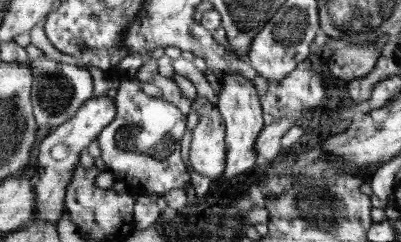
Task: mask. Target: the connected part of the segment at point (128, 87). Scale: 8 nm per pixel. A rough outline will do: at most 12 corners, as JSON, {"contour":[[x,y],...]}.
{"contour":[[136,79],[97,139],[136,193],[184,187],[187,117]]}

